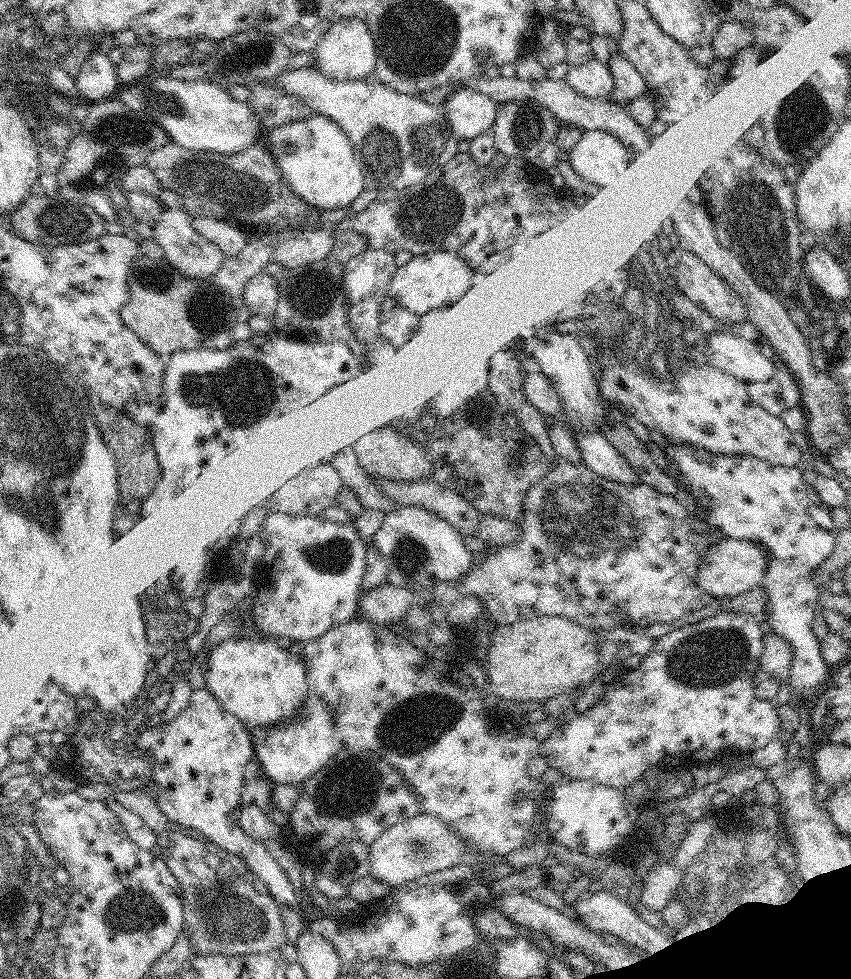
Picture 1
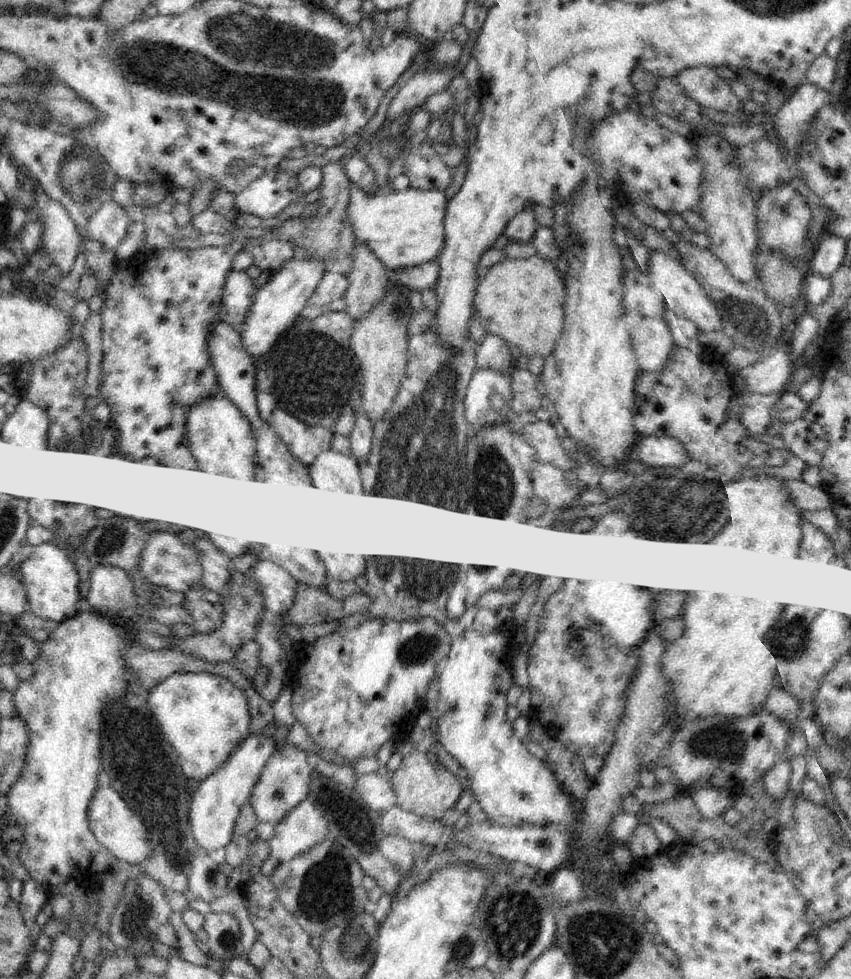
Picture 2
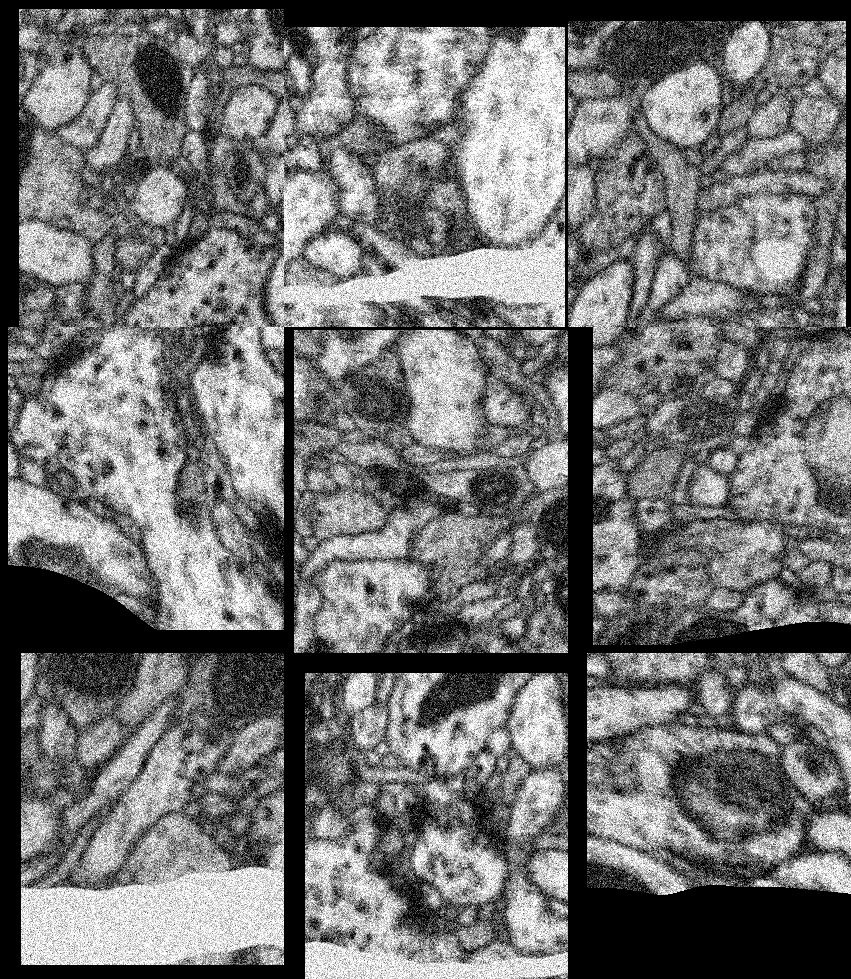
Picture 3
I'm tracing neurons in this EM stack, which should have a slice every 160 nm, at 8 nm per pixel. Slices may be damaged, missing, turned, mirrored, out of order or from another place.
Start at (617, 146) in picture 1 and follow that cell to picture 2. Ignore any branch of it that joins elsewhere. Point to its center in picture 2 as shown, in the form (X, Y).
(23, 429)

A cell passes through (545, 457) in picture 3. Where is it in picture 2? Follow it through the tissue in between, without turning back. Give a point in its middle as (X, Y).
(551, 975)

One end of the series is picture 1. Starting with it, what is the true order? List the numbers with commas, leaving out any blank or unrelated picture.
1, 3, 2

